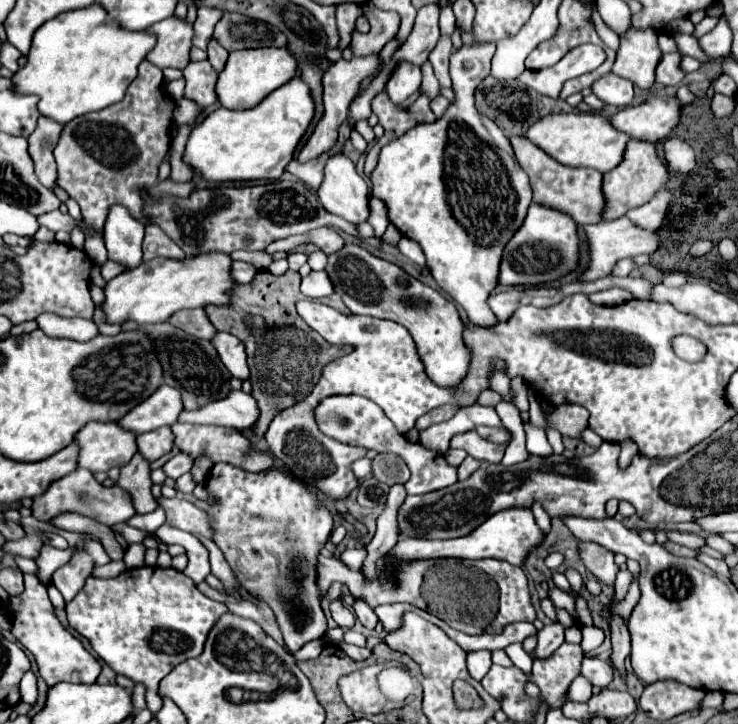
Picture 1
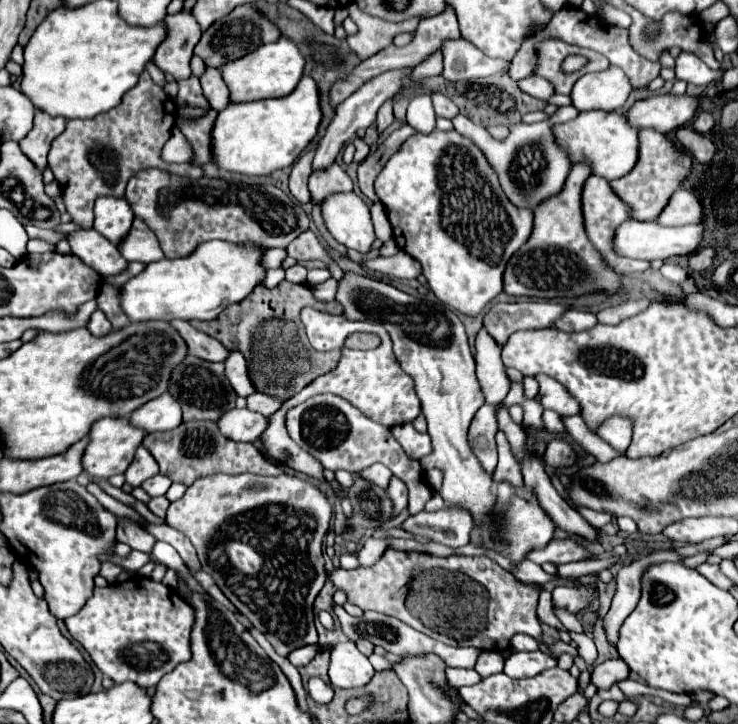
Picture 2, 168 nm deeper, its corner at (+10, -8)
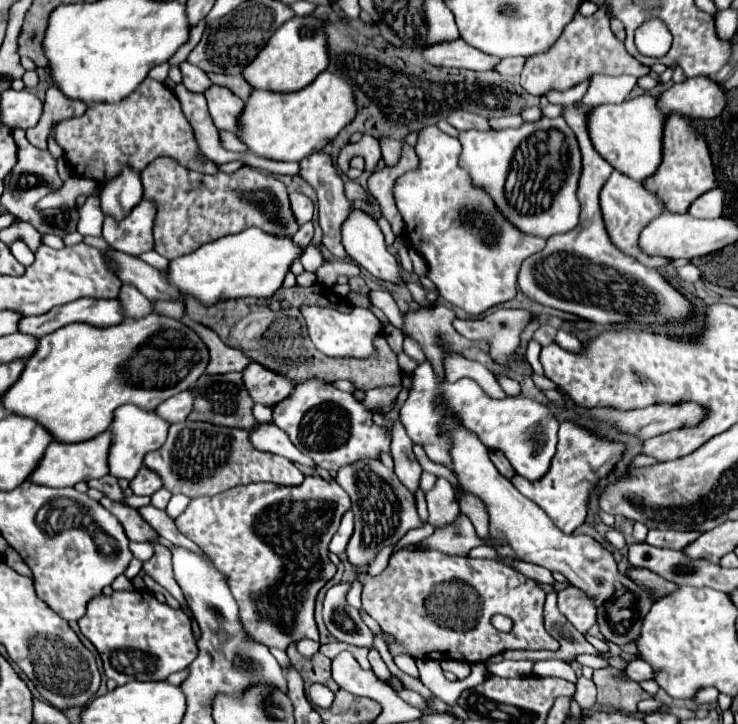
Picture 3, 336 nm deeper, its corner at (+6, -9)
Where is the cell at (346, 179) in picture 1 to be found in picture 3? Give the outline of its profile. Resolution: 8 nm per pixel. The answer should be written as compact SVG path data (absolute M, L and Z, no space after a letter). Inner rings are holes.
M354 210L350 220L342 226L342 244L348 256L374 278L386 280L390 284L404 284L398 260L388 252L384 244L384 234L380 232L376 220L368 214Z

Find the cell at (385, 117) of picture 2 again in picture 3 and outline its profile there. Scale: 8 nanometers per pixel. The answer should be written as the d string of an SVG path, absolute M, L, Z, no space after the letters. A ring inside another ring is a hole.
M380 142L382 146L382 160L386 166L396 166L402 152L402 142Z

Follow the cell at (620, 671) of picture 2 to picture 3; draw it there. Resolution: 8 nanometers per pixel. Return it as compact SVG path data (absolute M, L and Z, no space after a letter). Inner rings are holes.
M634 660L634 662L628 664L626 674L628 674L634 682L642 682L642 680L654 680L656 670L654 670L648 662L644 662L644 660Z

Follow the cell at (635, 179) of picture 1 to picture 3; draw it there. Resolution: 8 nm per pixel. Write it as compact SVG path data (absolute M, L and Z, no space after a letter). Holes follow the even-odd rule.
M672 114L666 120L664 158L658 172L646 180L646 188L654 190L666 202L666 210L674 210L678 214L688 212L694 198L716 188L716 176L706 136L694 128L692 118L684 114Z

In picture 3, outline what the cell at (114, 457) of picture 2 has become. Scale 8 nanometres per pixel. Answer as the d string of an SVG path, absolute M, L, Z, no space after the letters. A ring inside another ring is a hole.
M126 404L120 406L116 410L114 422L110 426L112 434L114 434L114 442L110 448L110 456L108 456L108 464L110 464L110 474L116 478L126 478L132 480L138 470L142 468L142 460L148 452L158 450L158 446L162 446L166 442L166 434L168 434L170 422L166 422L164 418L160 418L156 412L152 410L142 410L134 404Z

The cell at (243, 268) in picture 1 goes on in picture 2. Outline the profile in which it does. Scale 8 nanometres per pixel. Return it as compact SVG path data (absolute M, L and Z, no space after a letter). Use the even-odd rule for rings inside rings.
M268 269L262 285L266 285L266 287L276 287L282 279L284 279L284 269Z

